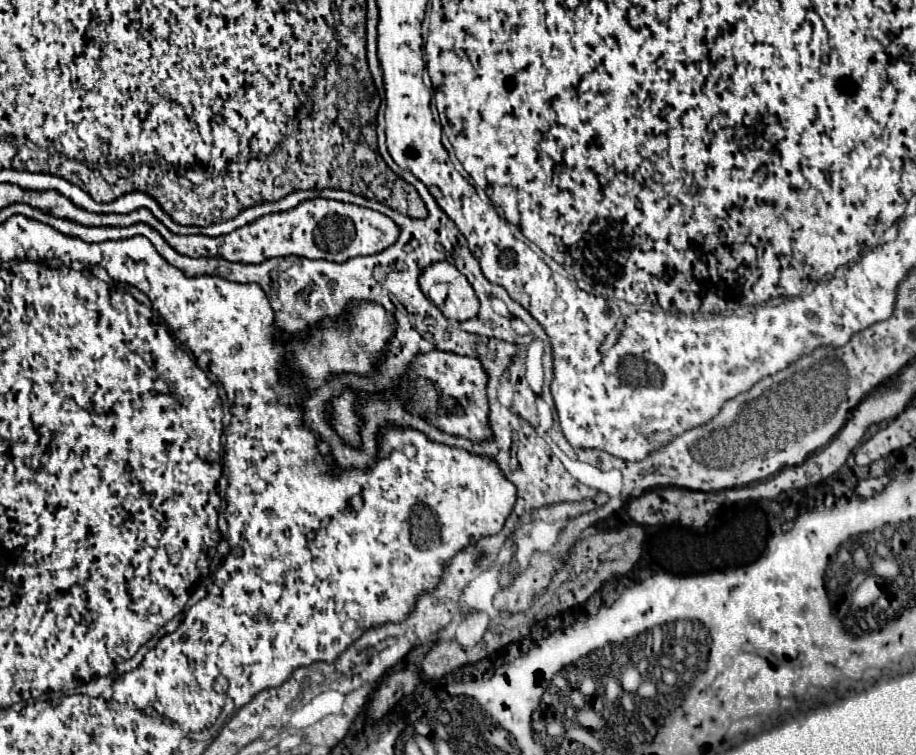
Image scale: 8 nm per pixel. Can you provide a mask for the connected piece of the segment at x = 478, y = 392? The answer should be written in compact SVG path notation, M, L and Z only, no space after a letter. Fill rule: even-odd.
M431 350L431 354L417 354L411 362L411 376L417 382L417 398L407 400L407 410L417 412L421 418L427 418L435 428L469 438L471 442L491 442L493 434L487 430L487 380L489 374L483 370L479 358L467 358L453 352ZM427 382L435 386L435 396L427 396L421 390L427 390Z

